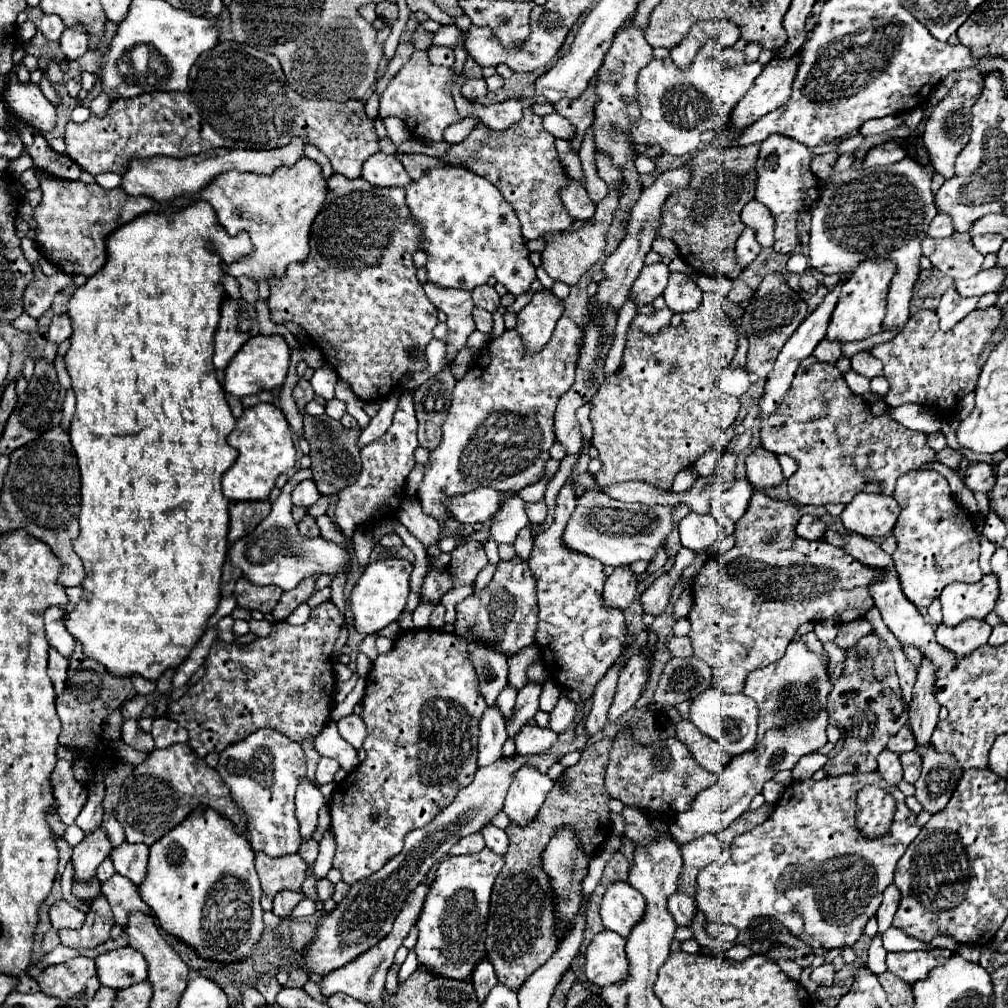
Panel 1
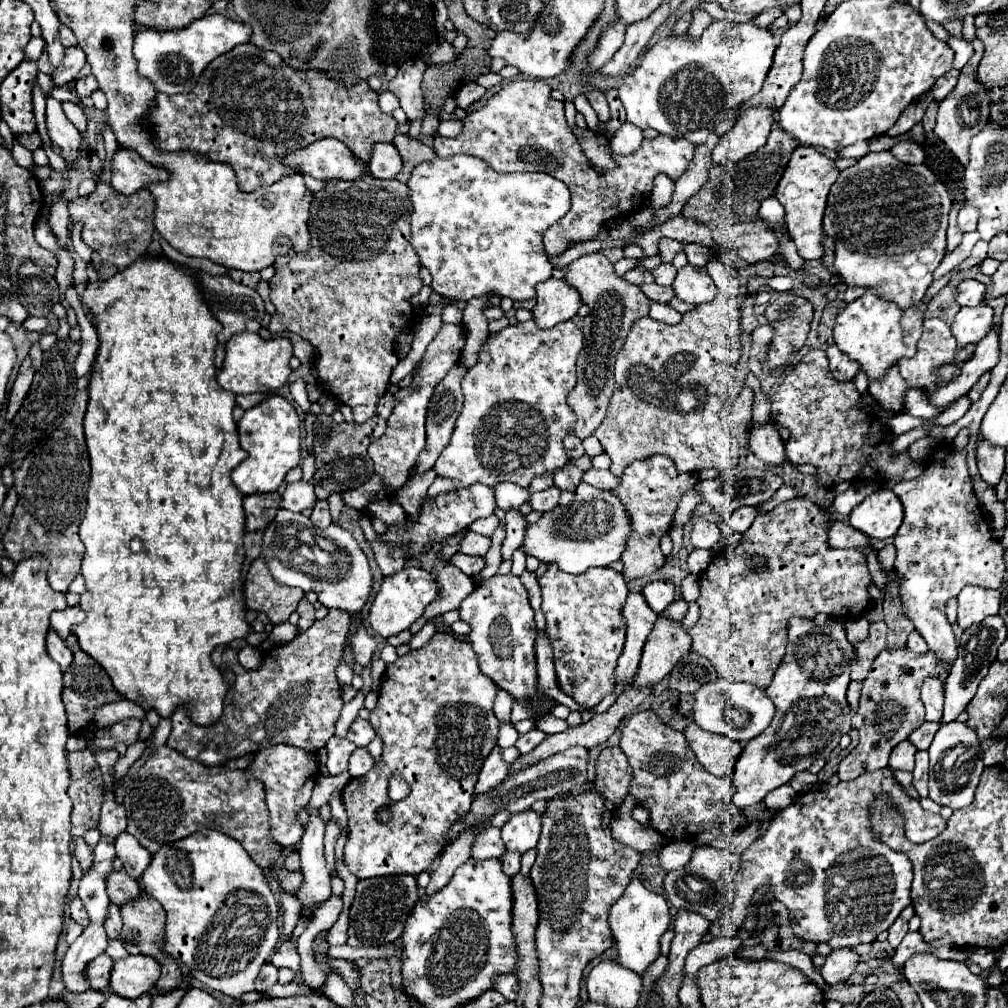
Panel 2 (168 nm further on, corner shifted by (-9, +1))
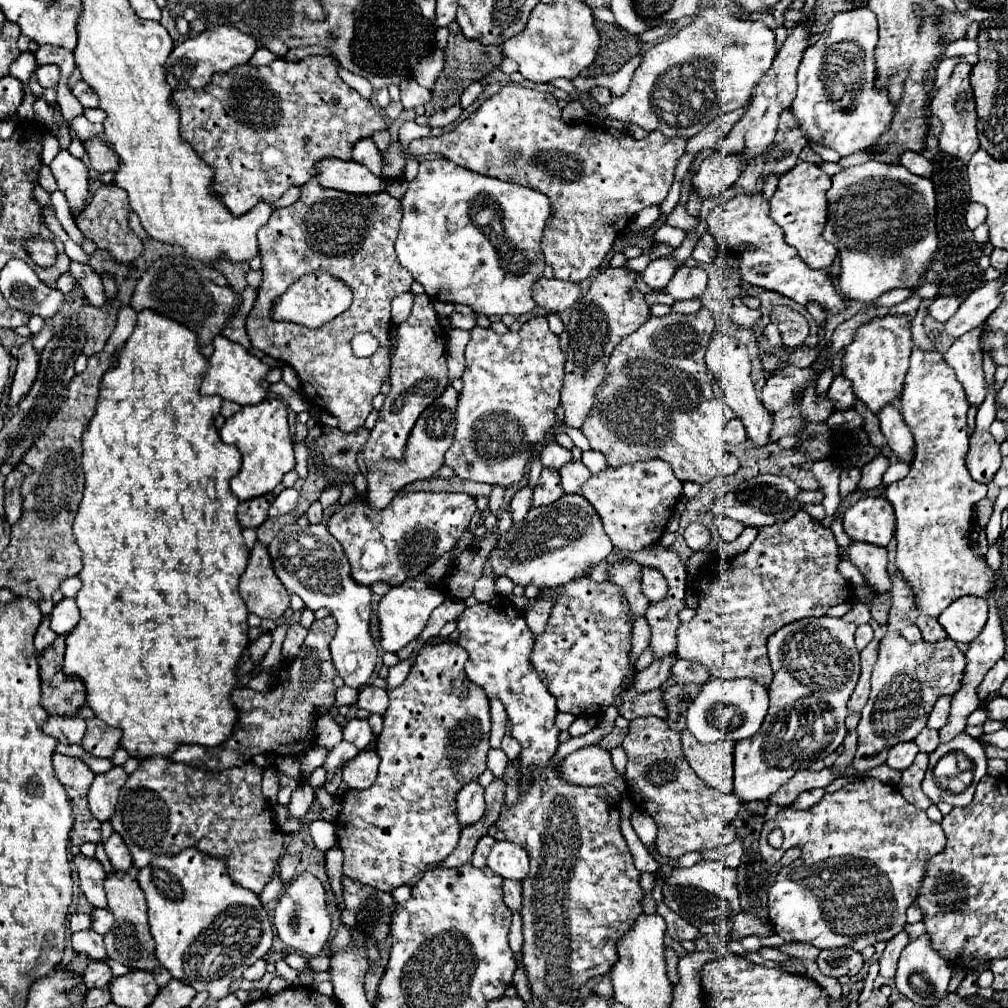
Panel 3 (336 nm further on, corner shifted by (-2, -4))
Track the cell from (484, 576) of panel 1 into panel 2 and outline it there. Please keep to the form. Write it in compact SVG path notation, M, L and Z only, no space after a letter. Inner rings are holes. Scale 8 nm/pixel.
M518 510L506 512L506 538L502 544L502 558L512 558L512 552L522 546L526 530L526 516L522 516Z

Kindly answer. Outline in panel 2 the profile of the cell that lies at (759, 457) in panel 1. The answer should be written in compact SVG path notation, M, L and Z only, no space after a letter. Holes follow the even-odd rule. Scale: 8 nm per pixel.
M768 420L764 426L752 428L748 448L766 464L784 464L786 460L784 442L772 420Z

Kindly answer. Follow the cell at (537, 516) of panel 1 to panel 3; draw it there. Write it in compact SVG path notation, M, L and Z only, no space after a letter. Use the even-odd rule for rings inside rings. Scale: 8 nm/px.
M543 469L539 485L533 489L533 507L549 505L549 503L557 501L561 495L563 495L563 487L561 487L561 479L559 479L557 471Z

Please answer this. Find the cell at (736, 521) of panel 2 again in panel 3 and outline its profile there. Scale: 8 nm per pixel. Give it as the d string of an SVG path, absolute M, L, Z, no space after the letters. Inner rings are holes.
M717 517L717 527L719 527L719 533L721 533L723 541L735 541L745 529L741 523L725 519L725 517Z

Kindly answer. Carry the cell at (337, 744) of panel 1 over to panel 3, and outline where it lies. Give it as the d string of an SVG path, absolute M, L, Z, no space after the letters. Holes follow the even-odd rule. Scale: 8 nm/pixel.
M359 751L343 765L343 781L351 789L367 789L377 777L379 757L375 751Z

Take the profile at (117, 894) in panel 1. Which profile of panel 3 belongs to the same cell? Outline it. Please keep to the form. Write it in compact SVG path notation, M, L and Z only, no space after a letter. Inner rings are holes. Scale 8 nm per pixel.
M75 855L73 863L77 865L77 873L79 873L79 883L83 889L83 895L87 897L87 901L93 907L107 907L107 899L105 899L105 891L103 891L103 883L105 883L105 869L97 859L85 857L85 855Z

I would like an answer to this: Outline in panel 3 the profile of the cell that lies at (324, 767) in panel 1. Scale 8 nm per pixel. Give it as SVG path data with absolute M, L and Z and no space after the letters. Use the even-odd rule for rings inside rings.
M341 741L339 745L335 745L335 747L329 751L329 755L327 755L325 763L323 763L323 769L325 769L327 773L335 775L335 773L339 771L339 767L341 767L345 761L353 759L357 753L359 753L359 749L353 747L353 743Z

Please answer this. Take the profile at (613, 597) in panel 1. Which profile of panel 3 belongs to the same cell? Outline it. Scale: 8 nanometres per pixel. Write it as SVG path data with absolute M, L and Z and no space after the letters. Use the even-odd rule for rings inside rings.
M663 459L649 461L633 461L623 467L611 469L607 467L601 473L595 473L585 487L581 487L581 495L589 499L589 503L601 515L605 533L613 541L613 549L617 551L617 561L633 561L625 553L637 553L651 545L655 545L665 533L667 521L675 513L675 505L683 495L683 483L673 475L673 469Z

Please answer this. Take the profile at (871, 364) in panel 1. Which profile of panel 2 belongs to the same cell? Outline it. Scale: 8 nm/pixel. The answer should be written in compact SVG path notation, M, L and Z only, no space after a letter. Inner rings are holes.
M894 366L892 370L888 370L884 382L876 380L870 382L870 396L882 406L882 410L892 412L892 414L902 414L906 410L904 406L904 394L910 390L910 386L904 382L904 378L900 376L898 368Z

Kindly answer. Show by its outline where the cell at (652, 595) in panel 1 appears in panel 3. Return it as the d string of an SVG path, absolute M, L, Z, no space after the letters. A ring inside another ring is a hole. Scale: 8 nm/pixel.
M645 567L641 577L641 591L649 599L649 603L657 603L667 595L667 581L657 569Z

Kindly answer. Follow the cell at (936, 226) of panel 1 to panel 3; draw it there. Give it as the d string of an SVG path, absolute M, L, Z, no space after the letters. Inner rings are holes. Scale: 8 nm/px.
M969 205L969 209L967 209L967 213L965 213L965 223L967 223L967 227L973 231L973 229L977 229L983 221L985 221L985 215L987 215L987 211L985 211L985 207L981 207L981 205Z

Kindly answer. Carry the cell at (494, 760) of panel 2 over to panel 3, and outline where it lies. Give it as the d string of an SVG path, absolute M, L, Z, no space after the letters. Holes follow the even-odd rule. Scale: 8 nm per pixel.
M475 779L473 783L465 785L463 791L457 795L457 819L461 825L471 825L481 819L485 811L485 801L483 801L483 787Z

